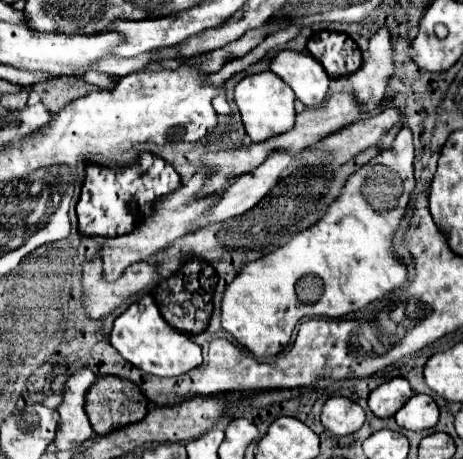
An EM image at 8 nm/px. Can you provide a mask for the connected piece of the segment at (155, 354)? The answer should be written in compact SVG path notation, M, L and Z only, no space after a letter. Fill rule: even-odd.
M144 295L140 301L132 303L116 321L110 333L112 347L132 365L158 377L174 377L188 373L202 363L202 349L184 333L174 329L160 315L158 305L152 295Z

